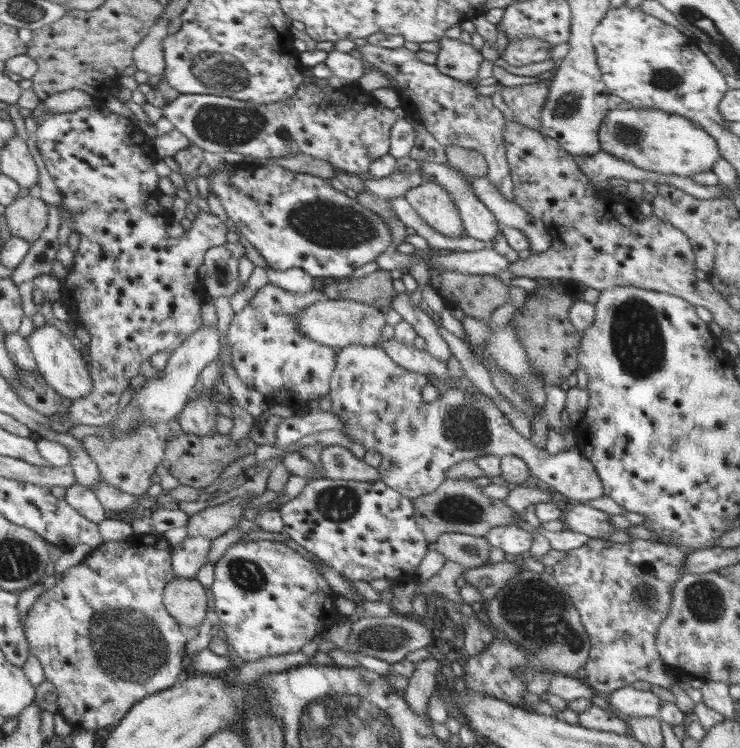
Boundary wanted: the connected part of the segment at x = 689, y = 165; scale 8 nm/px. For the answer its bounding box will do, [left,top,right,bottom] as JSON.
[599,107,721,178]

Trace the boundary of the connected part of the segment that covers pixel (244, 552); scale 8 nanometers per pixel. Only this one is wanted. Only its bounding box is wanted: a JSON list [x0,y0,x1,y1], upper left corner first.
[212,540,336,660]

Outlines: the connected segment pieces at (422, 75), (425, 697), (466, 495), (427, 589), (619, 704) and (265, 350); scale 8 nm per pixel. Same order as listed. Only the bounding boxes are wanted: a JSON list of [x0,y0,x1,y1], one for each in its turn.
[[355,44,516,204],[404,658,441,720],[411,477,519,548],[420,560,466,603],[608,685,669,719],[227,283,337,410]]

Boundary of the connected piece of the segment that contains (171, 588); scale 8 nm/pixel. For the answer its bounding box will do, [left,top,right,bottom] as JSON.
[163,578,208,626]

